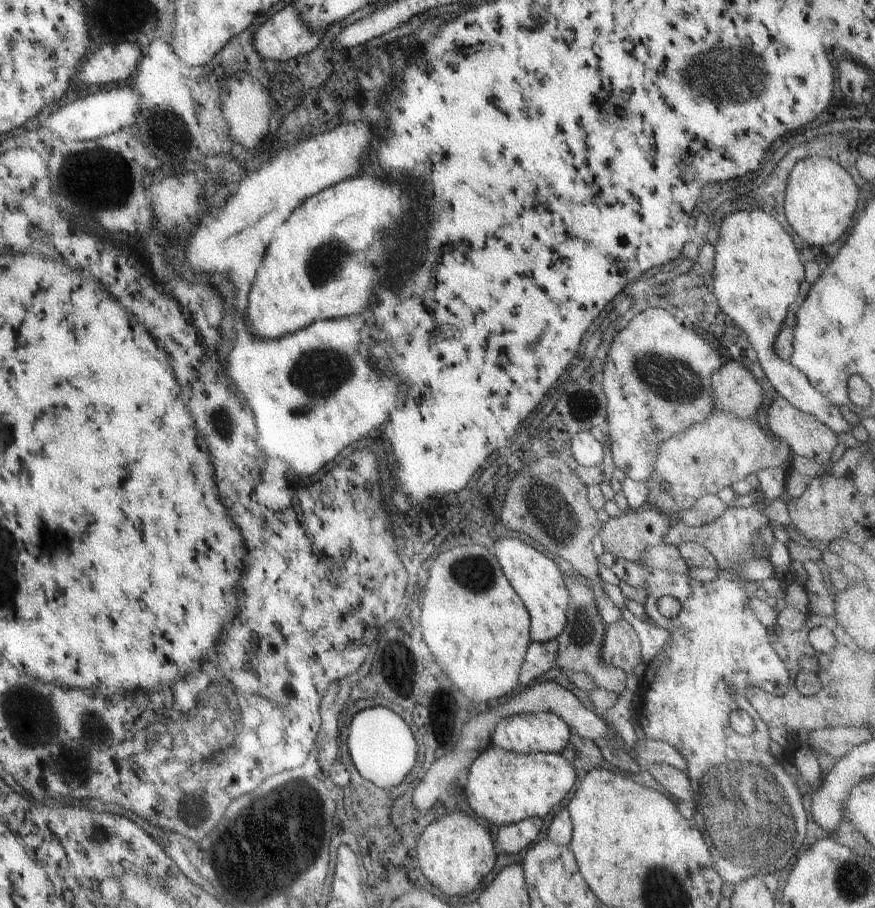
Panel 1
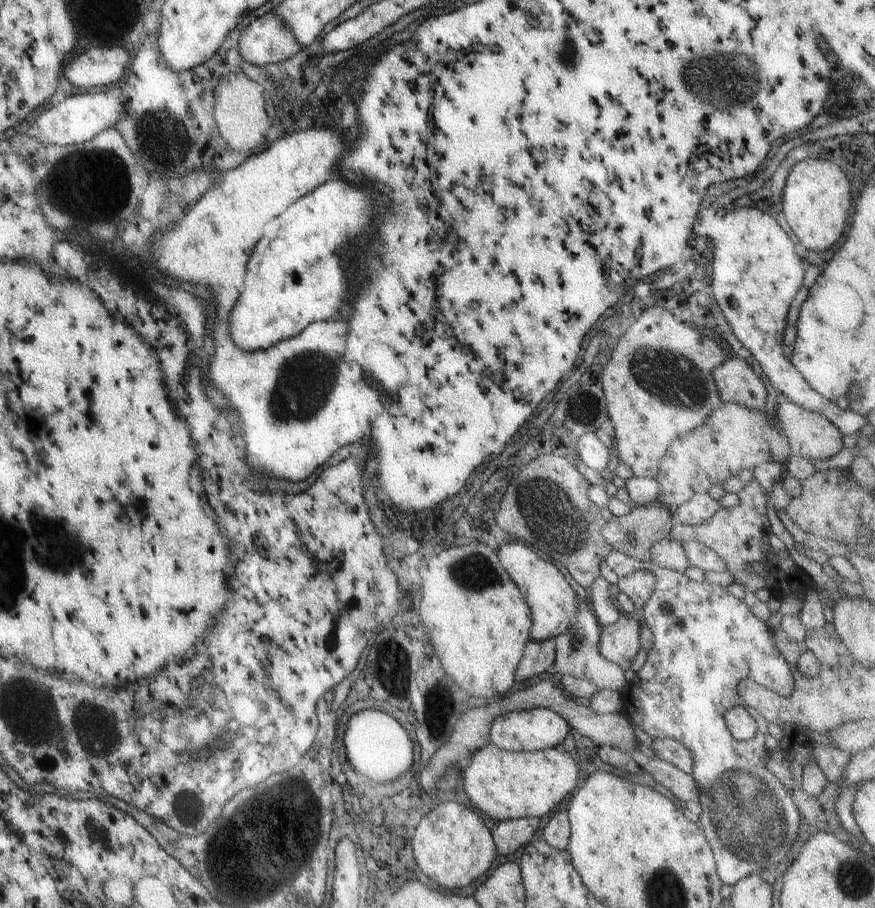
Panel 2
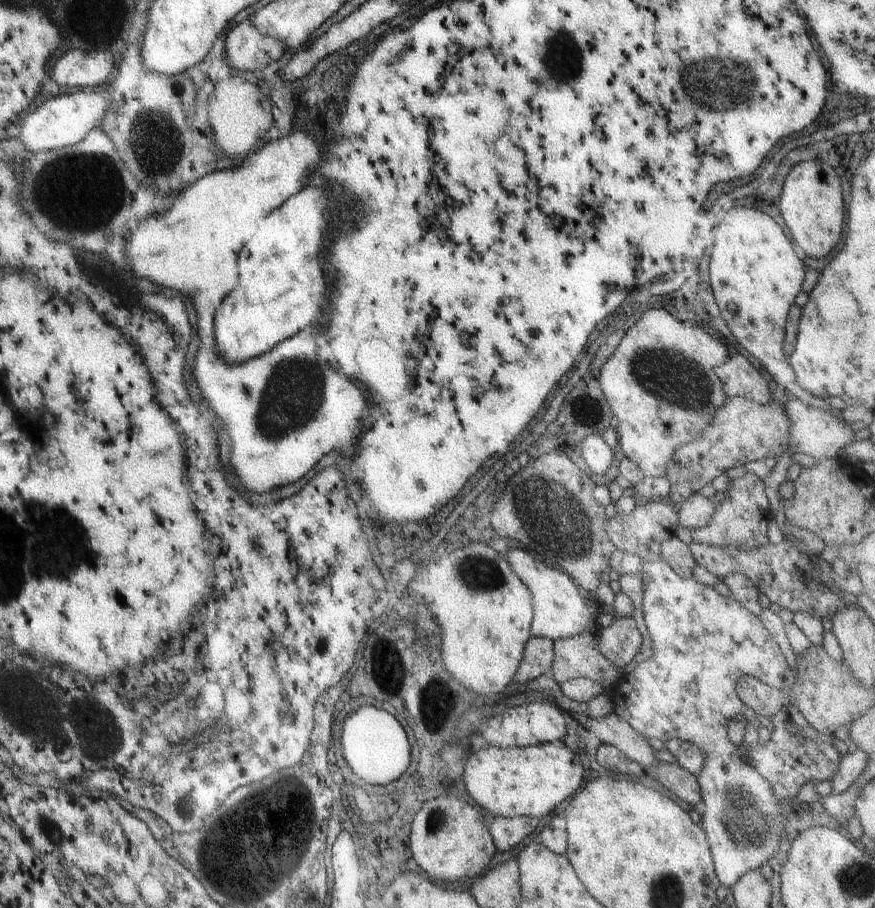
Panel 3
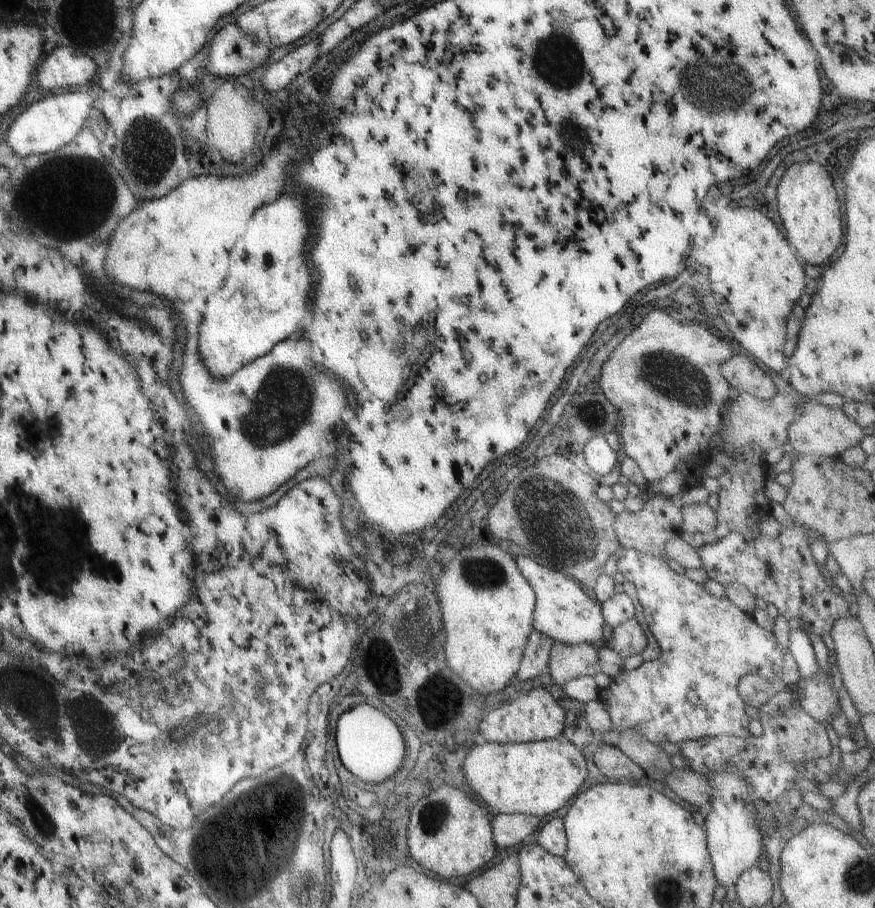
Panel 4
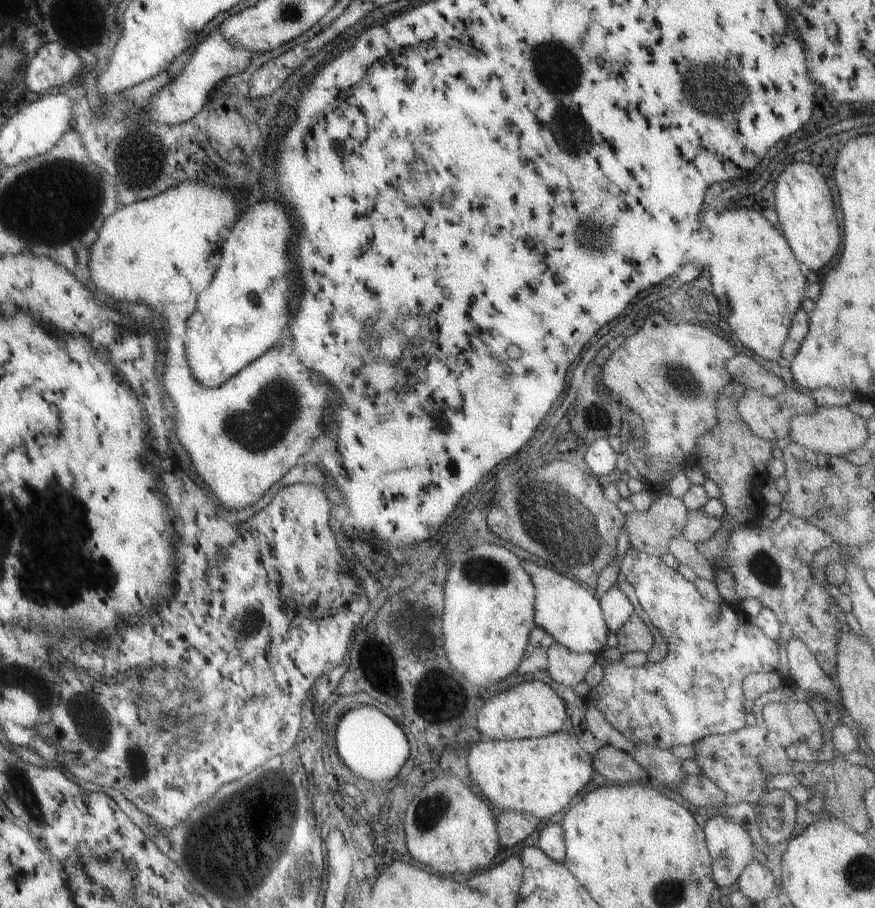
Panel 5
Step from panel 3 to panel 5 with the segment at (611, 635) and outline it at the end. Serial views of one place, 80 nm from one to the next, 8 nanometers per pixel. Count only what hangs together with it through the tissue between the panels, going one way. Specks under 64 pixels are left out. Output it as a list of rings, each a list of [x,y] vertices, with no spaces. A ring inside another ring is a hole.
[[[632,613],[627,621],[619,628],[617,637],[617,649],[622,654],[632,651],[641,653],[650,650],[653,643],[653,636],[649,632],[649,628],[641,622],[637,614]]]

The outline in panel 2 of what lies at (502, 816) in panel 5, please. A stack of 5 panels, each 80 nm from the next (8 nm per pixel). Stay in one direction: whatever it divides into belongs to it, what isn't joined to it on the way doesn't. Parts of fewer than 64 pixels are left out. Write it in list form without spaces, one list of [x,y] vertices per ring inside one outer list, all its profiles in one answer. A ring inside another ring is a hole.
[[[521,817],[496,821],[490,833],[497,854],[513,854],[517,848],[523,848],[533,838],[537,828],[539,828],[539,818],[537,817]]]

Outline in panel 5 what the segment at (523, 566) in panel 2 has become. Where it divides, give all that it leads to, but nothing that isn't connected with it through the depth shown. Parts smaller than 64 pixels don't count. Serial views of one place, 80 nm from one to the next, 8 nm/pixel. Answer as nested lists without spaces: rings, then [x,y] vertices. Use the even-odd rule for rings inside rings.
[[[533,561],[521,562],[523,570],[534,586],[534,626],[542,628],[555,643],[559,643],[573,652],[601,653],[606,648],[604,644],[608,631],[593,591],[575,579],[555,572],[545,564],[540,562],[533,564]]]

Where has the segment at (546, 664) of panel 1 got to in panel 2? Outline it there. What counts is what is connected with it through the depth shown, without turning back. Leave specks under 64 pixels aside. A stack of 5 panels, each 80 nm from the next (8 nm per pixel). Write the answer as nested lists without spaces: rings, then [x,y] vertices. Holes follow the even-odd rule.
[[[529,639],[519,659],[514,679],[523,682],[527,678],[546,672],[554,661],[554,642],[552,639],[534,641]]]

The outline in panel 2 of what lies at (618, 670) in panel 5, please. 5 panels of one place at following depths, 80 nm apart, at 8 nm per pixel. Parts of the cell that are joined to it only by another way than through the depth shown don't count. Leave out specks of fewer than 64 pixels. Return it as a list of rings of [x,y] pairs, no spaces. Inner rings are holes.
[[[609,551],[604,556],[604,562],[618,576],[631,575],[636,570],[649,570],[654,576],[653,591],[639,612],[642,622],[647,624],[653,635],[651,648],[641,668],[634,672],[632,680],[625,683],[619,692],[621,713],[649,738],[673,739],[690,752],[690,775],[698,790],[701,807],[697,823],[711,847],[715,872],[722,884],[732,887],[751,873],[772,870],[777,862],[786,857],[789,847],[795,842],[799,826],[798,810],[795,810],[789,791],[766,769],[766,720],[753,709],[748,710],[756,722],[757,731],[752,738],[737,741],[725,728],[723,714],[733,706],[745,708],[736,691],[737,683],[743,679],[749,679],[780,697],[791,693],[793,678],[790,668],[775,648],[773,634],[764,622],[751,614],[741,599],[733,597],[718,584],[694,581],[679,571],[657,566],[651,561],[635,560],[619,551]]]

